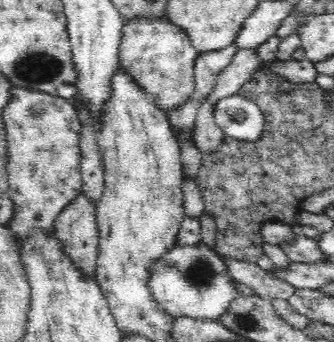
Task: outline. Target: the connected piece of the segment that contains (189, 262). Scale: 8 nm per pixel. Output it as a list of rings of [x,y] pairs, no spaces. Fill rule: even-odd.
[[[204,244],[177,245],[169,250],[161,260],[153,264],[153,273],[149,287],[155,301],[174,317],[193,317],[203,320],[219,321],[229,314],[231,304],[239,298],[241,292],[237,282],[229,273],[229,266],[219,254],[217,248]]]

